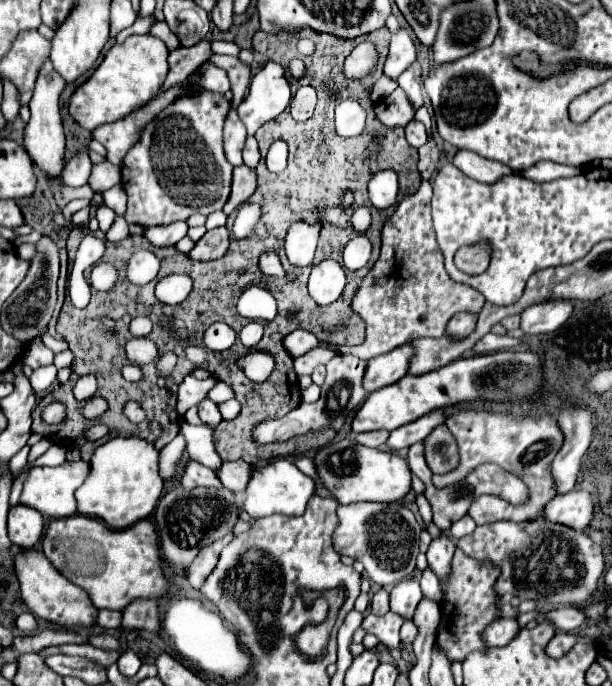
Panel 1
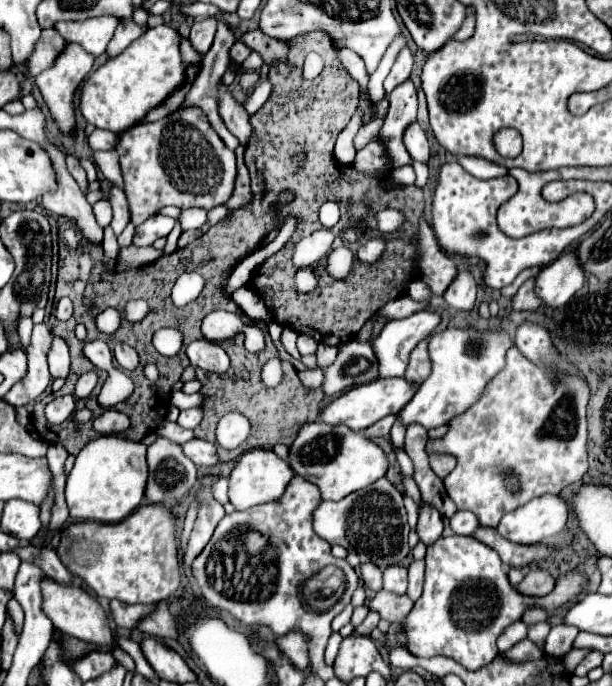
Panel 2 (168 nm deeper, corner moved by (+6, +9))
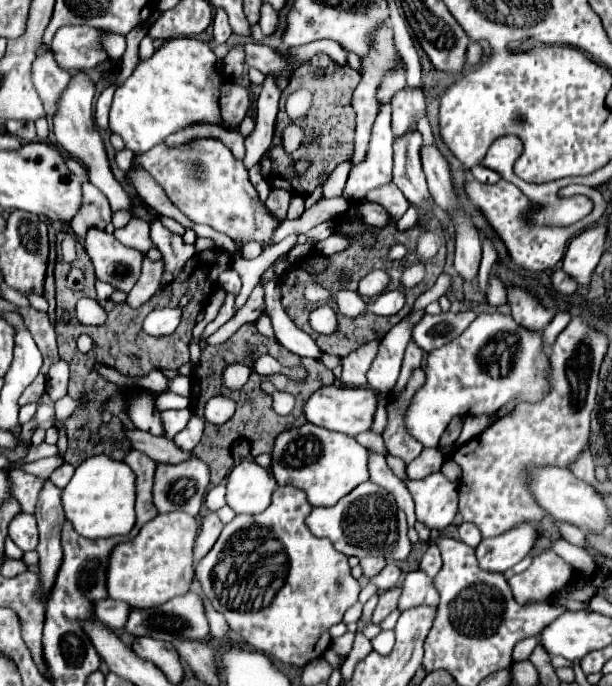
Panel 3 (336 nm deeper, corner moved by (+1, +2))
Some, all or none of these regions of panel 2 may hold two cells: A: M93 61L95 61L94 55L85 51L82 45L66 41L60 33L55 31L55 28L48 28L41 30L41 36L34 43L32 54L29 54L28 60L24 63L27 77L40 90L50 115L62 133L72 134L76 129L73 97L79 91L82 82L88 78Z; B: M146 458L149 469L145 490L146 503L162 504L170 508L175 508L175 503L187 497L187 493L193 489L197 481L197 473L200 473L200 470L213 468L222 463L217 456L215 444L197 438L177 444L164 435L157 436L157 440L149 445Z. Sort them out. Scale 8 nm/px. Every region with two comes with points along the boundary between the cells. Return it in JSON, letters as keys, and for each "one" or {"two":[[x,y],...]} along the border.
{"A":{"two":[[66,41],[50,65],[33,80]]},"B":{"two":[[182,444],[182,452],[199,470]]}}

